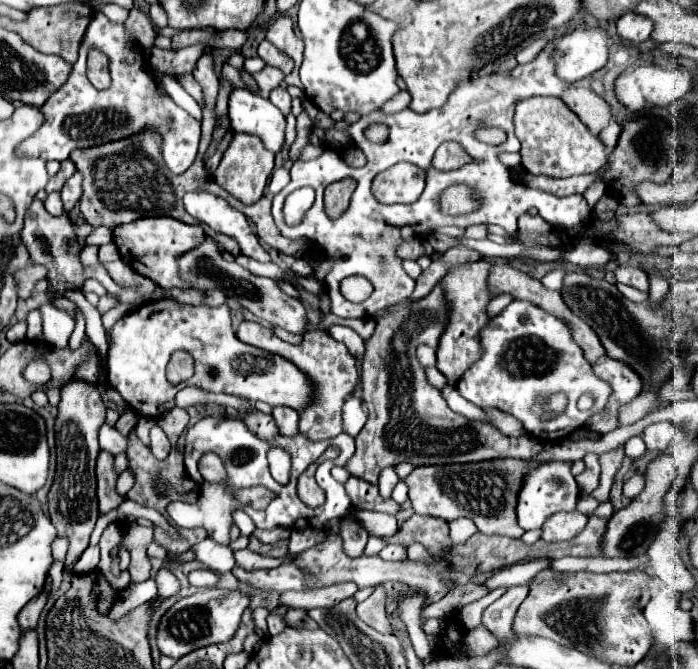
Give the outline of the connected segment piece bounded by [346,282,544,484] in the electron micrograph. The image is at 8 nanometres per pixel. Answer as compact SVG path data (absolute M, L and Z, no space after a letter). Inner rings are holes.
M440 282L420 300L402 300L390 306L388 314L376 318L376 332L366 342L362 362L362 390L368 408L368 422L356 436L356 452L348 460L350 476L378 484L382 468L412 462L414 466L448 464L448 462L484 462L494 458L532 458L544 446L532 436L506 436L490 424L472 422L448 408L440 390L428 380L416 360L416 346L428 344L438 348L444 326L448 324L450 306ZM408 316L408 324L406 324Z

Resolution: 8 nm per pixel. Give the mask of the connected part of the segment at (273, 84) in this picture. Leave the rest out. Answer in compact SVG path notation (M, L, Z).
M264 66L260 72L252 74L254 82L256 82L256 96L262 96L262 98L268 98L270 92L278 86L282 86L284 82L284 74L278 70L278 68L272 68L272 66Z

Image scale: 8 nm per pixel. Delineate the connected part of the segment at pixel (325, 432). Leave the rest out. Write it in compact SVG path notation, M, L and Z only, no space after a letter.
M256 322L240 324L236 336L244 344L250 344L270 354L278 354L286 358L308 376L314 392L312 392L310 404L300 410L298 430L302 436L306 436L312 442L318 442L318 440L330 440L342 432L342 416L340 416L342 404L346 402L346 396L354 392L356 382L358 382L356 358L348 352L348 348L342 342L334 340L326 330L314 330L314 332L304 334L300 344L288 344L288 342L282 342L278 336L274 336L270 328L260 326Z

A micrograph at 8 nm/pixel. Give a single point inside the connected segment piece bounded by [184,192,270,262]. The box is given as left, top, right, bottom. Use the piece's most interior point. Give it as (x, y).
(212, 210)

